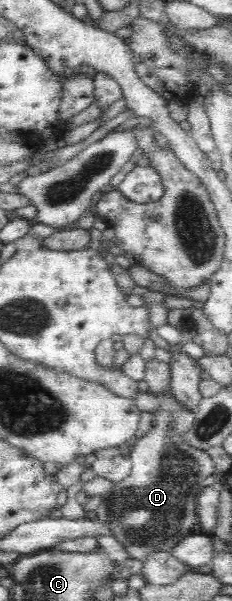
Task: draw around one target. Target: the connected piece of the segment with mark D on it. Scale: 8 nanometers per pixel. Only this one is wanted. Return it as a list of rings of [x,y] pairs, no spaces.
[[[170,389],[163,393],[153,394],[157,396],[158,409],[149,412],[153,414],[151,429],[146,435],[134,441],[135,445],[129,458],[130,475],[120,483],[113,485],[113,488],[104,494],[103,501],[96,509],[96,517],[110,525],[110,535],[121,543],[129,558],[135,558],[140,562],[155,551],[171,552],[183,537],[187,537],[192,529],[198,527],[196,500],[203,492],[203,480],[215,473],[214,462],[207,451],[189,446],[189,443],[185,442],[185,434],[195,423],[195,412],[185,407]]]

